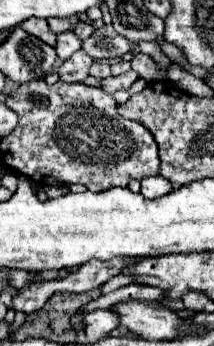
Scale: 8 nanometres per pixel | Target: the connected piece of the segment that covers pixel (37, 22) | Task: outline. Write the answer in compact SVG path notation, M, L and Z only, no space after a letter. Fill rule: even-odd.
M30 18L30 20L24 20L24 24L20 24L20 26L22 26L26 32L30 32L32 36L40 38L42 42L46 42L46 44L50 44L50 46L56 46L56 34L50 32L46 20Z

